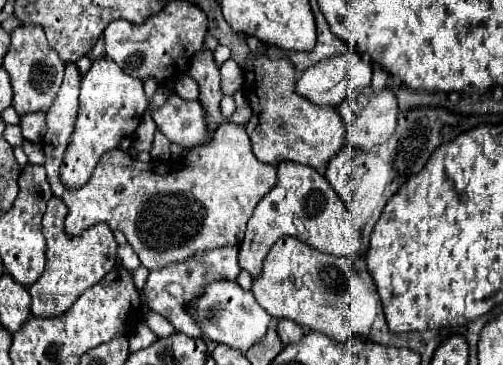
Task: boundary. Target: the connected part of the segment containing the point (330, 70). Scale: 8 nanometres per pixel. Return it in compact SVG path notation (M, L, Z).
M346 52L346 54L340 54L340 56L332 56L328 60L322 60L310 68L306 68L296 84L296 90L298 94L310 98L312 102L316 104L330 104L330 106L338 106L348 94L356 92L356 90L362 90L370 84L372 80L372 64L368 60L368 64L362 60L360 54L356 52Z

